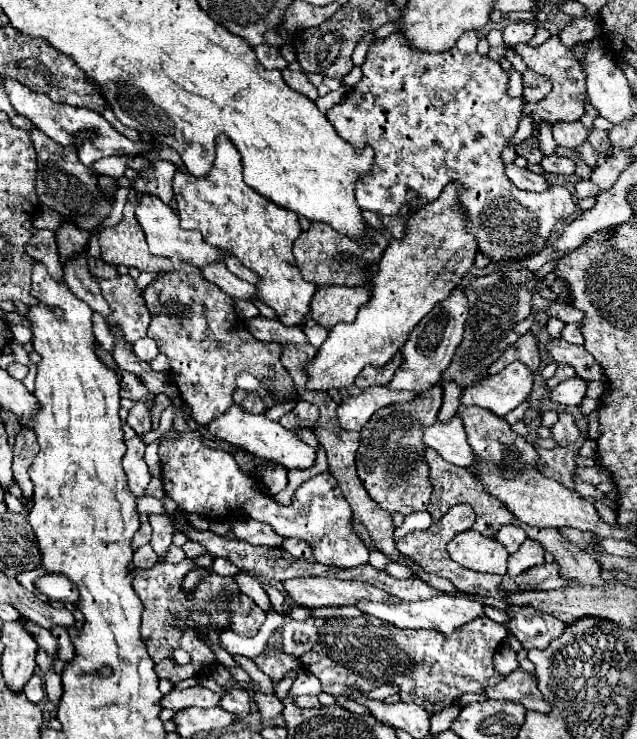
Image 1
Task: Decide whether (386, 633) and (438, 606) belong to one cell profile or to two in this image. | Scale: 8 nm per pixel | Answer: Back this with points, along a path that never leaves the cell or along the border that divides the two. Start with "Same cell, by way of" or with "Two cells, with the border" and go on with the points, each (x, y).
Two cells, with the border (367, 614), (380, 618), (380, 620), (387, 620), (389, 623), (400, 628), (436, 629), (445, 634)

